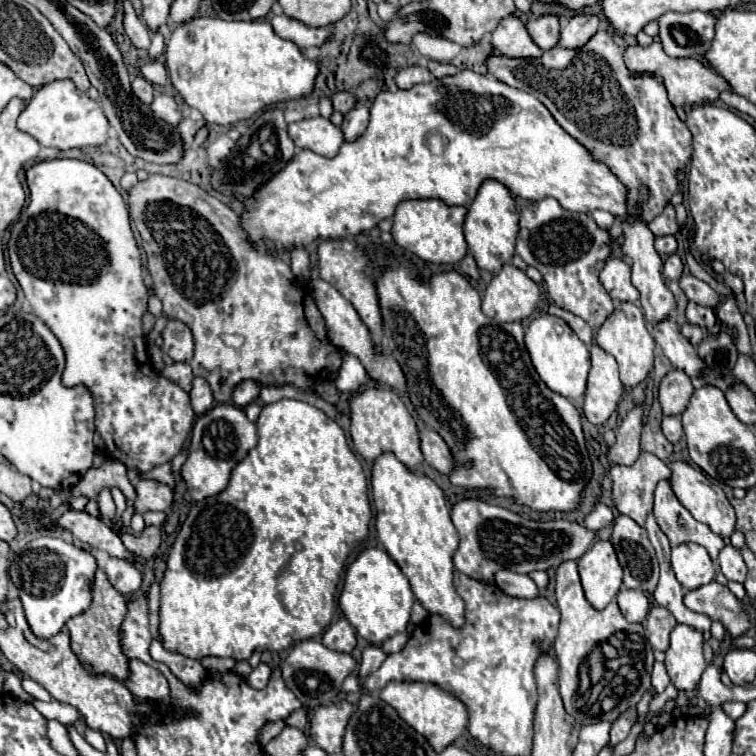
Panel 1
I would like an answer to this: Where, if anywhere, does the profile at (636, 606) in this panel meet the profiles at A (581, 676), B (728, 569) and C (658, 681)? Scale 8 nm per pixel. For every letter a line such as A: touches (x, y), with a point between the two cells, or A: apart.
A: touches (625, 617)
B: apart
C: apart

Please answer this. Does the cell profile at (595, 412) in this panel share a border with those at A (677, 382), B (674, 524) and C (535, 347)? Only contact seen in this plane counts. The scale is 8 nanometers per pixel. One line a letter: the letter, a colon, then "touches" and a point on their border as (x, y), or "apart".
A: apart
B: apart
C: touches (588, 373)

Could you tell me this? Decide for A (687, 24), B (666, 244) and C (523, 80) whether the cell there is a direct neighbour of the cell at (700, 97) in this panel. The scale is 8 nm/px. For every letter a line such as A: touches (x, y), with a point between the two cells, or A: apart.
A: touches (678, 57)
B: apart
C: touches (650, 74)

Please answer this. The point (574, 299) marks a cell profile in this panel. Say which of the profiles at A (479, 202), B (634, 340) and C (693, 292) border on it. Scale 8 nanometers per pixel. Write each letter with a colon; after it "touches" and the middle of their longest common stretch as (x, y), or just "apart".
A: touches (517, 232)
B: touches (606, 317)
C: apart

